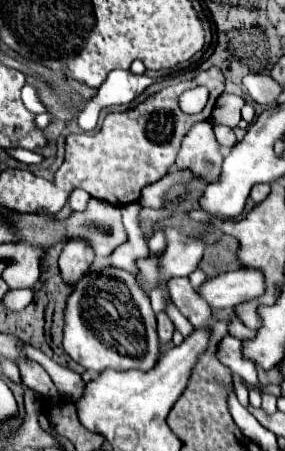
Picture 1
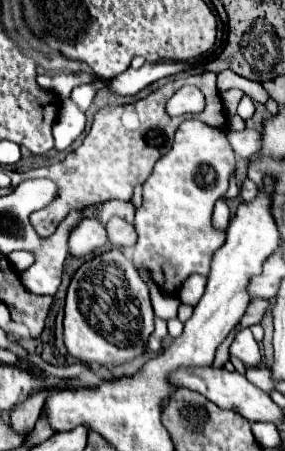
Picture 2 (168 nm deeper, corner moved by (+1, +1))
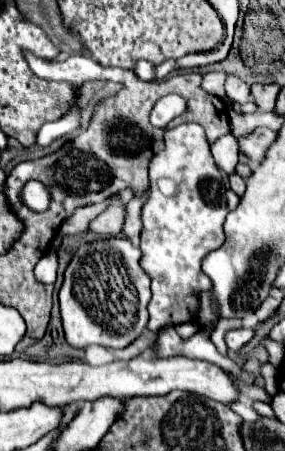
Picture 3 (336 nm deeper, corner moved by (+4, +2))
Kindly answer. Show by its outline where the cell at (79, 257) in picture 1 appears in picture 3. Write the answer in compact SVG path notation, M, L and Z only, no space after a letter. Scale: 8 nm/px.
M112 196L106 210L90 224L90 230L104 234L106 238L118 236L124 226L124 216L126 216L126 204L118 196Z

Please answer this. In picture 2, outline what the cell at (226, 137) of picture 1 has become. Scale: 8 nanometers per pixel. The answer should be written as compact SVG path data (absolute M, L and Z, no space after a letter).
M245 129L245 131L231 131L229 133L229 143L233 147L233 151L243 157L243 159L251 159L257 155L259 151L259 131L251 131L251 129Z

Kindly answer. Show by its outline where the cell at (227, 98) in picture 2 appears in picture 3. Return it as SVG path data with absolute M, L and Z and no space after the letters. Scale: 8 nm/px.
M228 76L226 78L226 96L236 102L236 104L246 104L250 98L250 86L244 84L240 78L236 76Z

